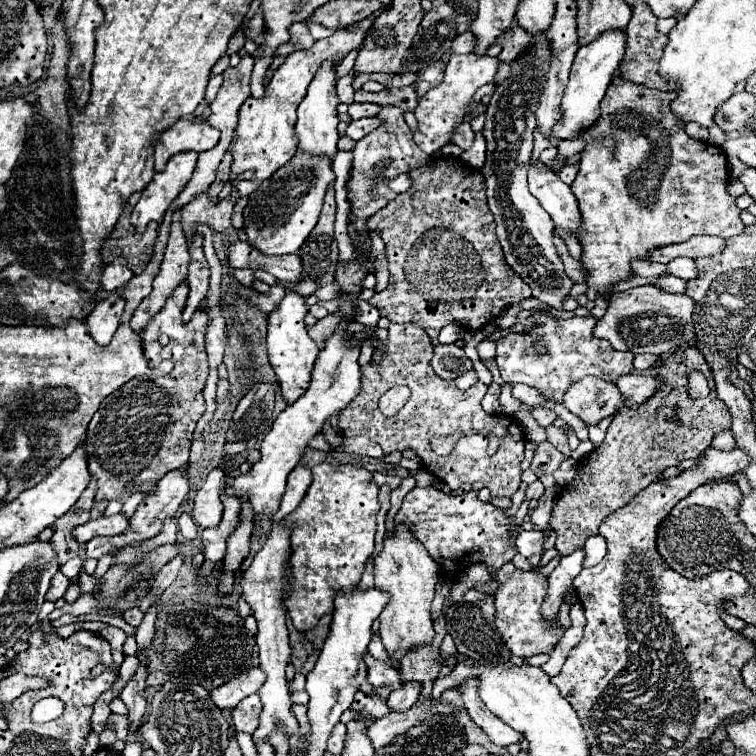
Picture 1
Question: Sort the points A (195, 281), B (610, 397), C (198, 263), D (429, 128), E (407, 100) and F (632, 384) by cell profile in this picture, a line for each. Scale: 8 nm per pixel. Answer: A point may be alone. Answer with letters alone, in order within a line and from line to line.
A C
B
D
E
F

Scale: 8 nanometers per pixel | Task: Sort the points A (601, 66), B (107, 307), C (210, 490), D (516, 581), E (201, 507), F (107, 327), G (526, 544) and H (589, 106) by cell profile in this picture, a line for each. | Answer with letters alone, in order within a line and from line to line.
A H
B F
C E
D
G

